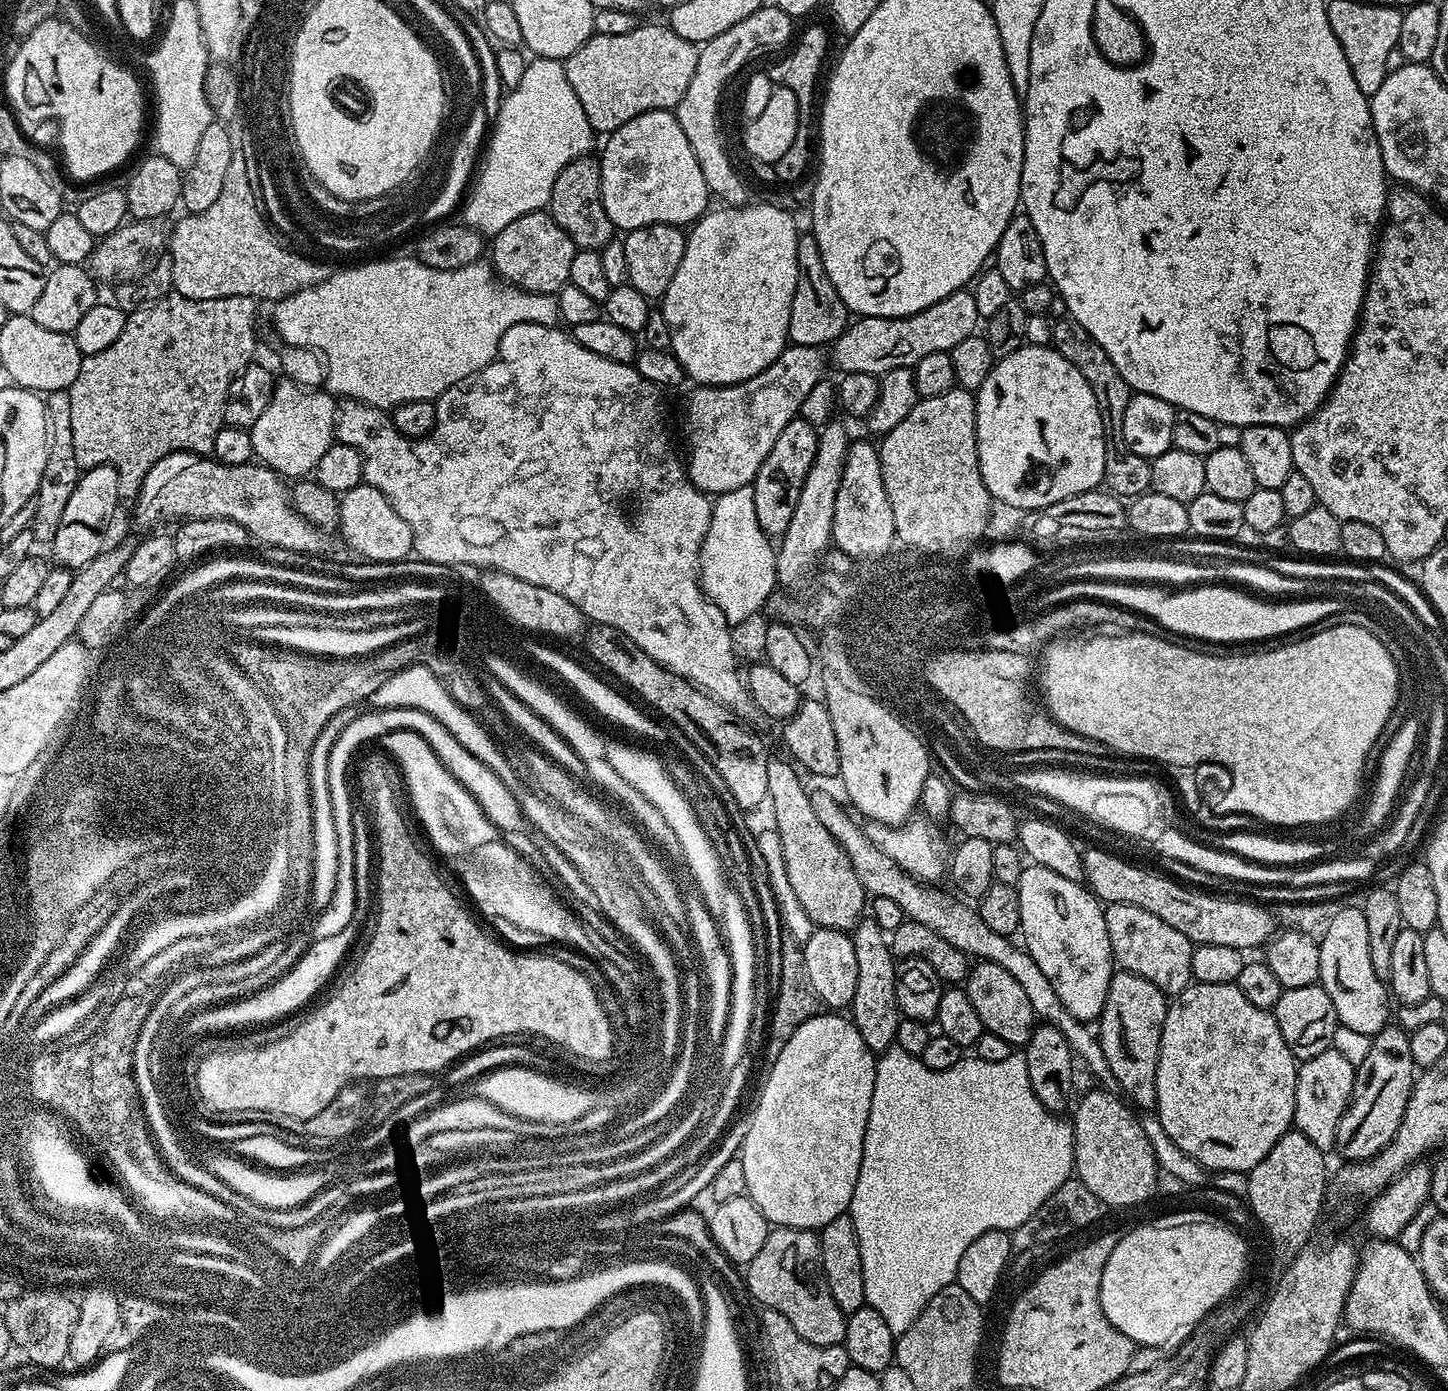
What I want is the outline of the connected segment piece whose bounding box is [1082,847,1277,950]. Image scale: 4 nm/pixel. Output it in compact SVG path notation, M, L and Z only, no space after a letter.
M1085 847L1082 855L1084 880L1097 900L1105 905L1142 906L1142 910L1150 910L1150 914L1155 914L1162 918L1162 922L1174 926L1174 930L1186 934L1186 938L1190 938L1193 945L1217 944L1249 950L1248 948L1256 948L1259 944L1267 945L1277 931L1276 920L1268 913L1271 911L1265 905L1201 892L1181 884L1163 871L1155 872L1152 868L1131 864L1130 861L1123 860L1120 856L1111 856L1100 848Z

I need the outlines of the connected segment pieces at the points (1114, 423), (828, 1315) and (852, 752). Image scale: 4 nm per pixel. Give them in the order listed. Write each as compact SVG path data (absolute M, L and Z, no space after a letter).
M1071 318L1057 319L1052 326L1052 343L1070 366L1082 370L1082 378L1090 382L1090 390L1094 390L1094 398L1098 398L1098 410L1102 414L1104 441L1106 442L1106 466L1104 467L1103 487L1114 496L1135 498L1143 496L1152 486L1152 466L1144 456L1134 454L1126 446L1126 438L1122 438L1122 414L1126 414L1126 406L1134 395L1128 387L1126 378L1118 374L1118 366L1110 362L1110 354L1090 338L1090 330Z
M773 1227L766 1242L762 1242L762 1250L746 1265L746 1288L747 1284L749 1294L760 1303L761 1309L778 1310L806 1342L814 1342L814 1346L843 1344L848 1316L830 1294L820 1263L820 1238L815 1231Z
M837 683L837 688L832 688L828 692L826 697L826 703L828 706L828 713L830 714L830 722L834 722L834 734L838 737L838 758L840 759L840 775L838 777L839 783L844 783L844 792L848 795L848 800L861 812L864 816L869 816L869 821L878 824L891 824L893 826L898 824L905 824L906 821L917 811L920 803L920 795L922 794L922 782L930 774L930 768L928 768L928 752L924 749L924 744L903 724L905 721L901 719L891 708L882 705L881 702L876 702L868 695L861 695L855 693L854 690L849 688L845 683Z

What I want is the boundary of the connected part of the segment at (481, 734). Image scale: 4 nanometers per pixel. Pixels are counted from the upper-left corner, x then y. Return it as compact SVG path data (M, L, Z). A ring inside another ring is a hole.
M416 664L412 668L401 669L398 674L394 674L386 682L382 682L382 686L378 686L378 690L374 690L370 704L376 710L413 708L430 714L431 718L437 719L466 750L470 750L470 754L474 754L474 758L478 758L478 762L485 763L505 784L512 784L512 771L509 771L508 765L505 763L508 756L503 751L500 752L501 745L493 739L491 733L471 712L458 704L451 692L448 691L444 681L431 668Z

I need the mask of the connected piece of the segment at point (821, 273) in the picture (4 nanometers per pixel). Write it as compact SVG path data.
M811 234L801 235L798 242L798 286L794 286L794 302L790 302L789 341L793 345L823 349L835 344L849 323L848 308L842 298L838 298L838 290L834 290L834 282L830 282L826 266L822 266L818 242Z

